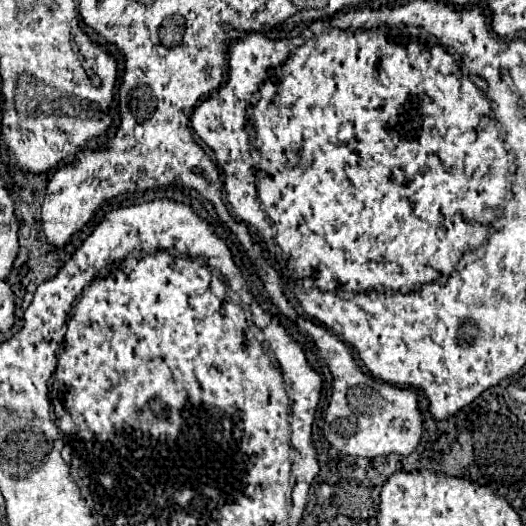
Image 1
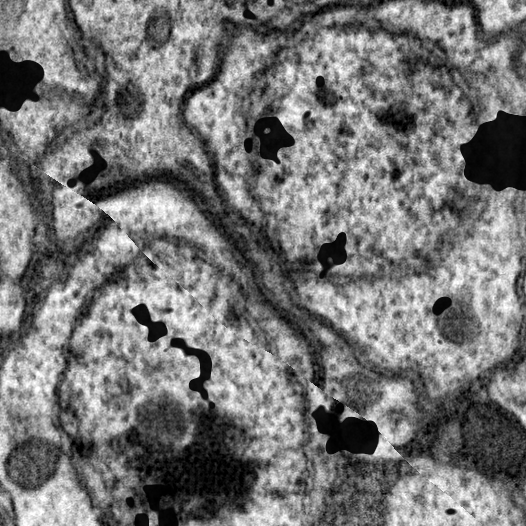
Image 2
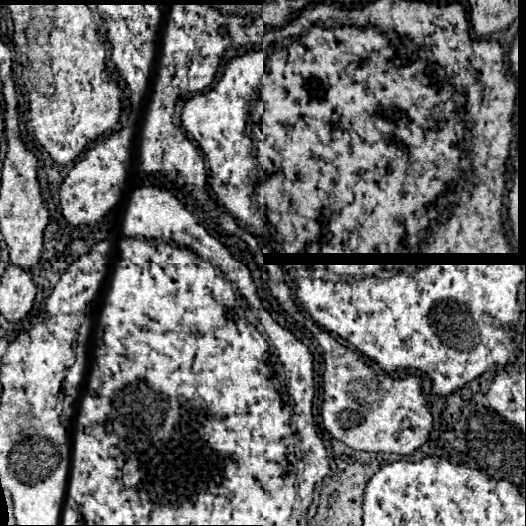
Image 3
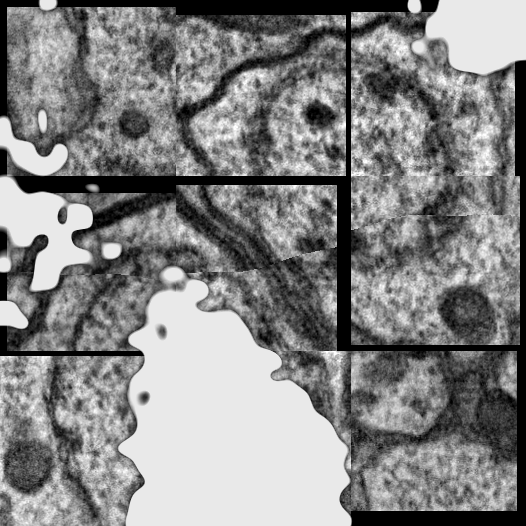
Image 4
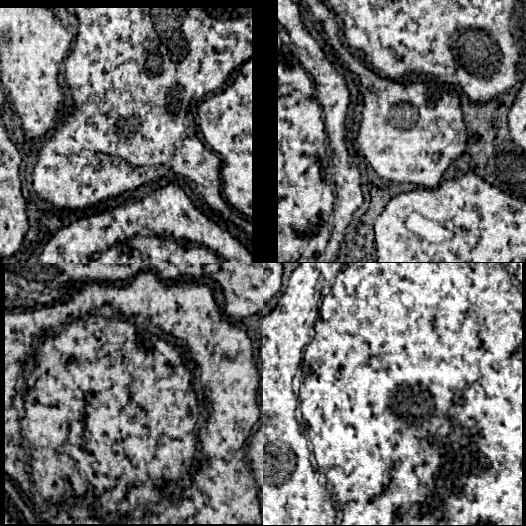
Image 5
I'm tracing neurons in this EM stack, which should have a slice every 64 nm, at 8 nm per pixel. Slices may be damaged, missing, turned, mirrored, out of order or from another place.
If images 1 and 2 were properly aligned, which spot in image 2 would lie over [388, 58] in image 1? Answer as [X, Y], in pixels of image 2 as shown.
[377, 50]

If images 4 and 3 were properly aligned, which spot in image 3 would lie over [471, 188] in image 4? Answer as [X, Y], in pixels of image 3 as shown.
[471, 182]

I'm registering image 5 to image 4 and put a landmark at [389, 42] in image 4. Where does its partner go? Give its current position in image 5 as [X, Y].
[152, 291]

